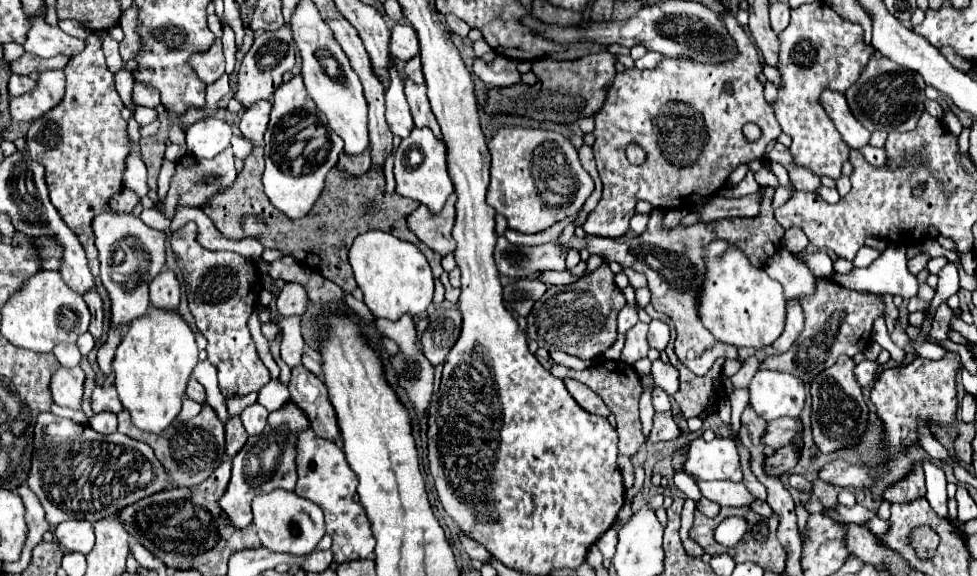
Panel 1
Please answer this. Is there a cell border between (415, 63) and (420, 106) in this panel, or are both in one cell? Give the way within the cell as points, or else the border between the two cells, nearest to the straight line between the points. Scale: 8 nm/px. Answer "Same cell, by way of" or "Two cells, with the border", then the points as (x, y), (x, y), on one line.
Two cells, with the border (402, 72), (415, 83), (425, 83)

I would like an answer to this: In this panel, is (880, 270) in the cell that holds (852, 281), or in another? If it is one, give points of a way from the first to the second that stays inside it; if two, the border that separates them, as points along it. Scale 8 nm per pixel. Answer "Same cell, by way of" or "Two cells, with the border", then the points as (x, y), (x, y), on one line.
Same cell, by way of (866, 279)

